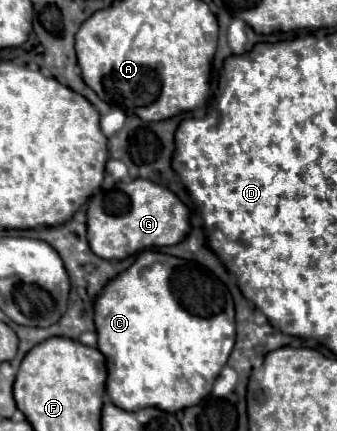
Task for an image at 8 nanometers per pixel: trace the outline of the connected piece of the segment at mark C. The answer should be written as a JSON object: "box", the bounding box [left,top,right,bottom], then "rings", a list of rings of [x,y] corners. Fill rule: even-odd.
{"box":[95,251,235,413],"rings":[[[143,251],[139,255],[139,259],[127,271],[123,271],[115,279],[111,279],[111,285],[107,285],[107,289],[103,289],[103,293],[97,297],[97,301],[95,301],[95,327],[97,327],[97,337],[99,337],[99,351],[107,359],[107,371],[109,371],[107,395],[109,395],[109,399],[125,411],[139,411],[145,407],[157,407],[157,409],[163,409],[167,413],[175,413],[175,411],[199,405],[211,393],[213,381],[217,379],[223,365],[227,363],[227,357],[229,357],[233,343],[235,343],[235,309],[233,309],[233,299],[231,299],[227,287],[209,269],[197,267],[191,261],[177,259],[173,255],[165,255],[159,251]]]}

